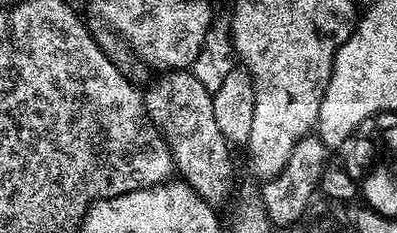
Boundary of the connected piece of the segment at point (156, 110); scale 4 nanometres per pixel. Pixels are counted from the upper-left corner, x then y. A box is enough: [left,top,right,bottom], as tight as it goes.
[143,69,239,208]

